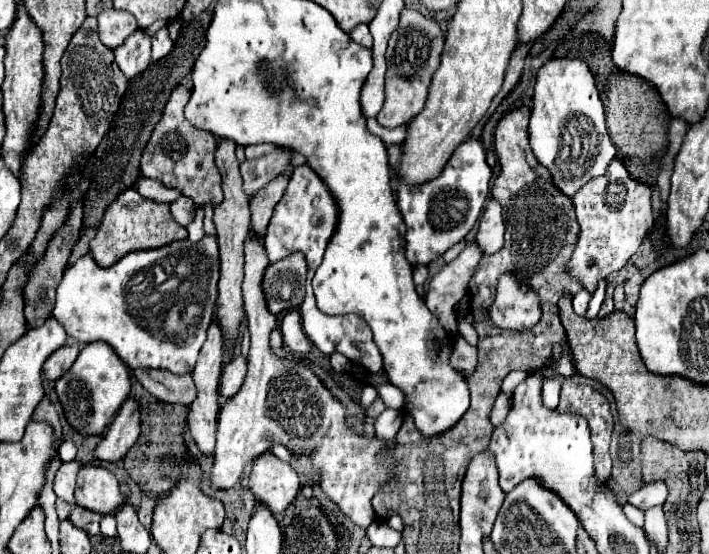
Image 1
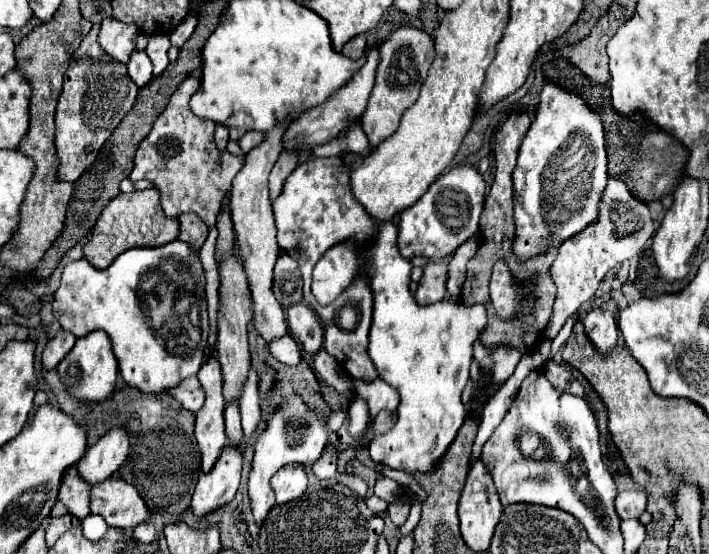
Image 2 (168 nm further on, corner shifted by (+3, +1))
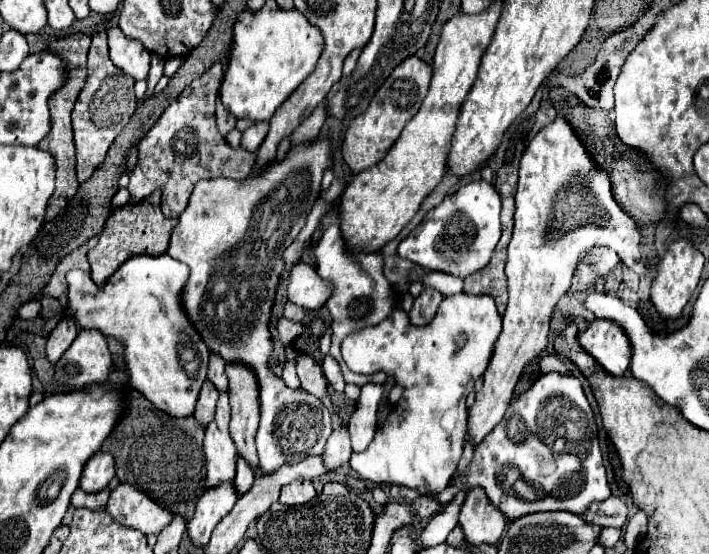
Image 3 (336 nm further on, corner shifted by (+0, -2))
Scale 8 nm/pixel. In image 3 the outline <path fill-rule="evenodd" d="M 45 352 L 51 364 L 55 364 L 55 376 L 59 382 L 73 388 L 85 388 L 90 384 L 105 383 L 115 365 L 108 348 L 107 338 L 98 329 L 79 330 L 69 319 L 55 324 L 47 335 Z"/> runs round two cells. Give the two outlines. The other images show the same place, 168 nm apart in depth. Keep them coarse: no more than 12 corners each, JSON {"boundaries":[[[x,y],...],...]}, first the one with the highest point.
{"boundaries":[[[69,319],[55,324],[47,335],[45,352],[55,364],[78,336]],[[98,329],[79,330],[55,363],[73,388],[105,383],[115,365]]]}

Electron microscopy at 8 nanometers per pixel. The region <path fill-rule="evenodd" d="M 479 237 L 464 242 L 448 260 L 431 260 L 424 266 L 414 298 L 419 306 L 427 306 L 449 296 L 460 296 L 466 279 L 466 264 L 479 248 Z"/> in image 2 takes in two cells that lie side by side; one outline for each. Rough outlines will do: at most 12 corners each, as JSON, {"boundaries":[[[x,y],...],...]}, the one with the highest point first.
{"boundaries":[[[479,237],[455,251],[448,263],[446,288],[460,296],[466,279],[466,264],[477,252]],[[445,260],[424,266],[414,298],[419,306],[448,299]]]}

